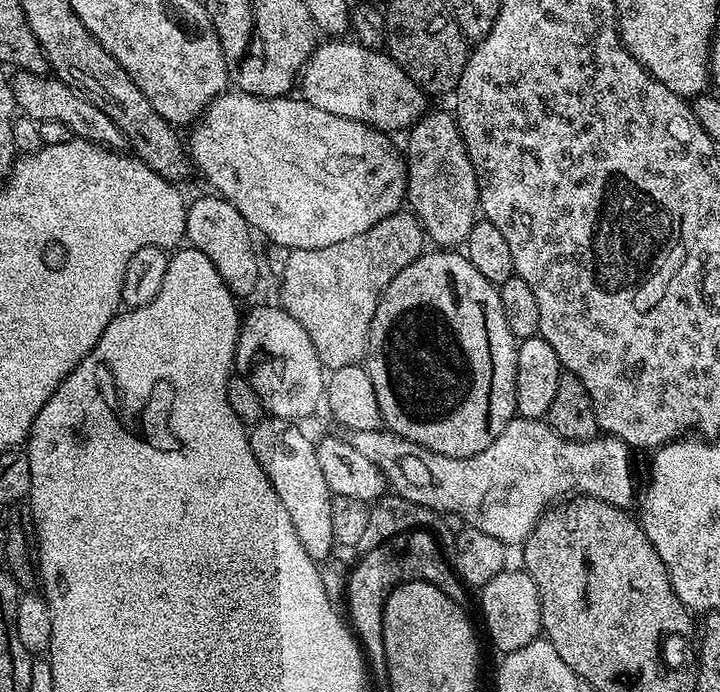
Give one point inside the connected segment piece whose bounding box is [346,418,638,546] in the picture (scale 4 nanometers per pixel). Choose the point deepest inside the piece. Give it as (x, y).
(504, 490)

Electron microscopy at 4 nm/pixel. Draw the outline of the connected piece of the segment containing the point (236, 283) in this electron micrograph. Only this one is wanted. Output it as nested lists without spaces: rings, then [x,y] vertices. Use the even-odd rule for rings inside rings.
[[[218,194],[207,195],[187,205],[185,239],[191,247],[201,250],[210,258],[232,294],[243,298],[255,290],[260,274],[252,244],[252,229],[232,203]]]

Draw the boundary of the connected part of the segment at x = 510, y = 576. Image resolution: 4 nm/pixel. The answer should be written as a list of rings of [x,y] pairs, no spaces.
[[[519,567],[511,568],[494,574],[494,578],[490,578],[490,582],[486,582],[478,592],[480,612],[484,615],[484,628],[500,654],[522,650],[522,646],[534,642],[542,632],[538,586],[528,572]]]

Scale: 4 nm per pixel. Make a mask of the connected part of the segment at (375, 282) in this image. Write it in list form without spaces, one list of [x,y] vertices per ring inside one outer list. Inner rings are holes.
[[[401,210],[382,218],[382,222],[370,226],[370,230],[354,234],[354,238],[346,238],[346,242],[334,242],[334,246],[321,248],[292,249],[290,258],[286,261],[286,270],[279,277],[279,303],[290,314],[290,318],[294,318],[294,322],[299,322],[302,330],[310,334],[310,342],[314,342],[314,350],[318,352],[318,358],[325,369],[359,364],[367,357],[372,319],[386,286],[390,286],[394,277],[403,268],[410,266],[410,262],[419,258],[425,248],[426,237],[420,221],[411,211]]]

